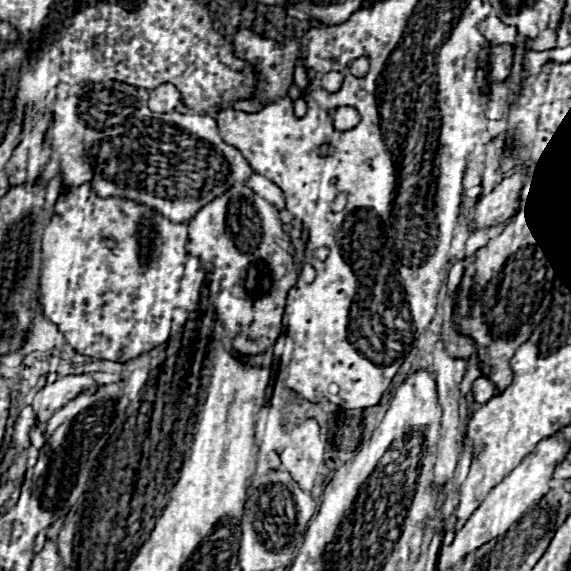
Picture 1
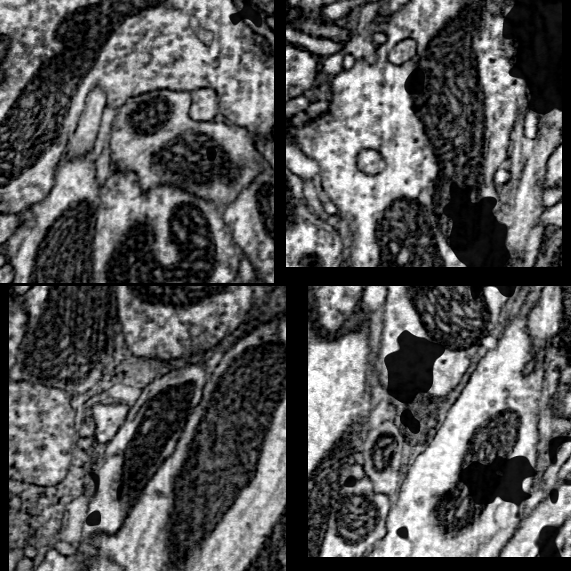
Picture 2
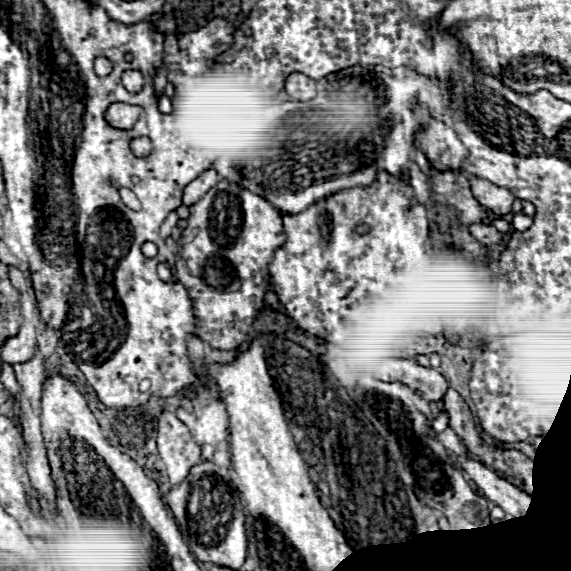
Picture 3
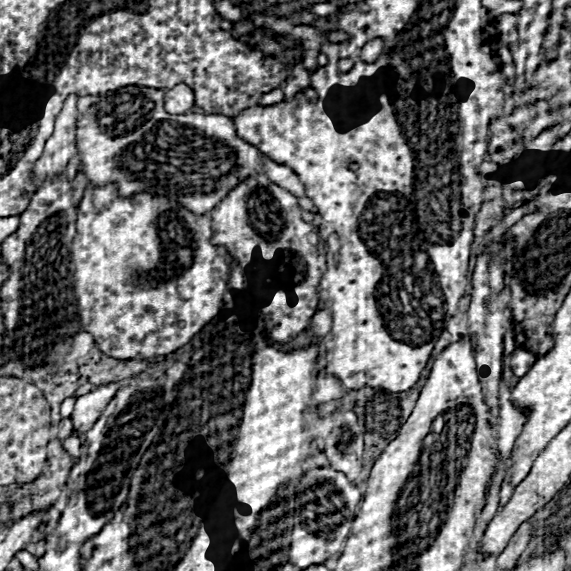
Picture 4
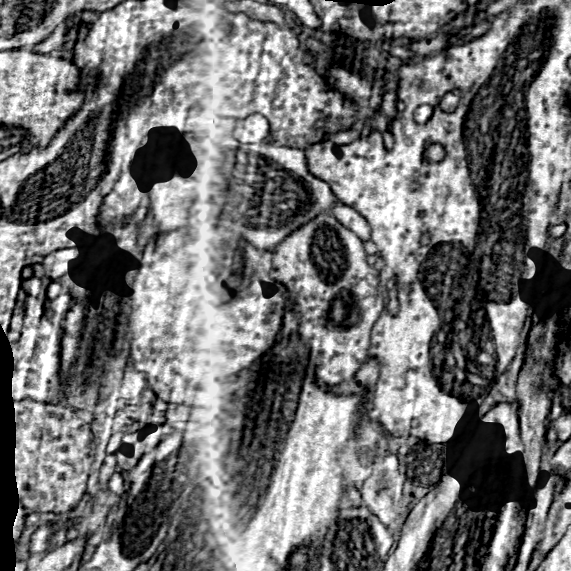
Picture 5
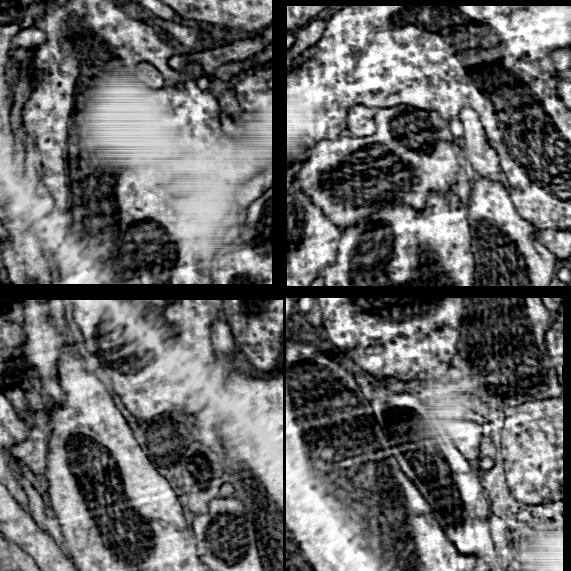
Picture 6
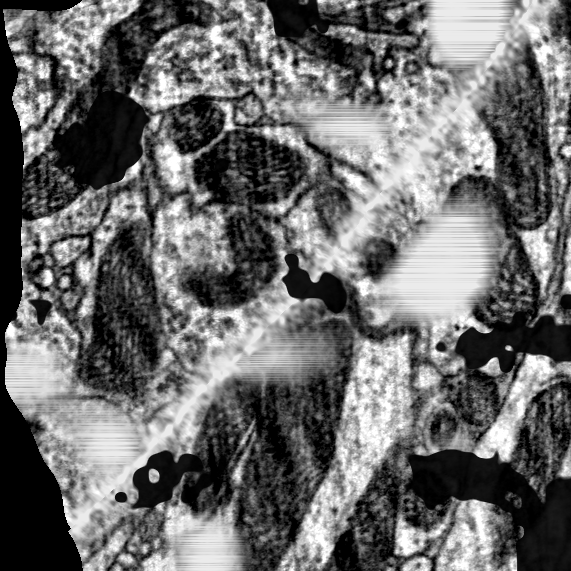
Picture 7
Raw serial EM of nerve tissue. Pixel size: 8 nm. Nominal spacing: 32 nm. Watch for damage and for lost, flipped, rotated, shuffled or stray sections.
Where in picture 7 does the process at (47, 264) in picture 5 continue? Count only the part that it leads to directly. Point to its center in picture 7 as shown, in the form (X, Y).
(65, 253)

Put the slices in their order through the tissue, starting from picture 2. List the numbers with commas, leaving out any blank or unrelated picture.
2, 6, 7, 4, 5, 1, 3

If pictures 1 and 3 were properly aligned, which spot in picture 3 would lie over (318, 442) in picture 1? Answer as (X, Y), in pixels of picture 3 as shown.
(163, 438)

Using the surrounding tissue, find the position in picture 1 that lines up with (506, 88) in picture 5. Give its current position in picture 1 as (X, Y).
(416, 52)

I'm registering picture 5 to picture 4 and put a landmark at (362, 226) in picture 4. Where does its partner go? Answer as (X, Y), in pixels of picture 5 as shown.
(422, 274)

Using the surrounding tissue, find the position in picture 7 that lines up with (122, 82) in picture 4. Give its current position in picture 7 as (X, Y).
(190, 96)

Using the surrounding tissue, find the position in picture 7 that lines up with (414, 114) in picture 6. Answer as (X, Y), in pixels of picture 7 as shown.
(194, 108)

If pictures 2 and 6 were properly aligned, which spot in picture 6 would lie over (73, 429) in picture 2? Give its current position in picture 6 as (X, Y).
(503, 448)

